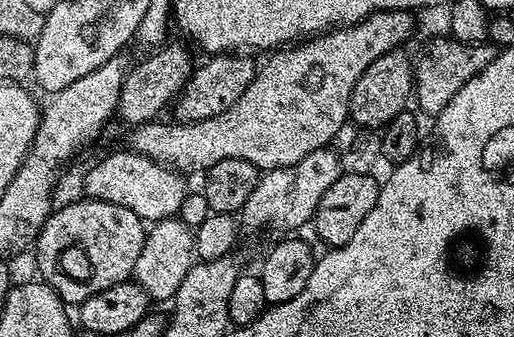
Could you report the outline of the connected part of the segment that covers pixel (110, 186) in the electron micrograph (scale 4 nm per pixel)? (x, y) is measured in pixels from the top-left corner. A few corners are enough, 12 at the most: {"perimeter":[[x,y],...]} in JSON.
{"perimeter":[[125,148],[83,193],[153,224],[180,214],[183,173]]}

